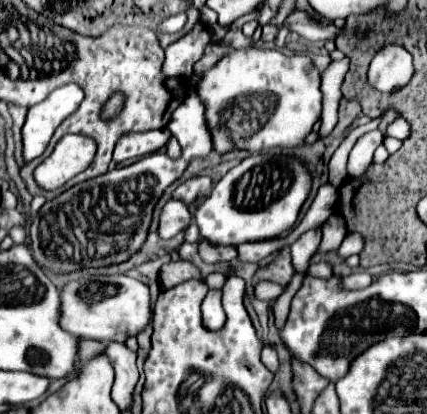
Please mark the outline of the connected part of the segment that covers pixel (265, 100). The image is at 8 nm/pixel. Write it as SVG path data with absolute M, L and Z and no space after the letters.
M249 45L249 47L241 47L241 49L231 49L229 53L225 53L213 67L209 67L207 71L203 71L199 83L197 83L197 95L199 99L203 101L205 105L205 119L207 119L207 127L209 127L209 133L211 133L211 139L213 139L213 149L223 155L223 153L229 153L233 149L243 149L243 151L263 151L263 149L275 149L275 147L281 147L281 149L295 149L295 147L303 147L305 145L305 137L311 133L315 121L319 119L321 115L321 89L319 89L321 81L319 81L319 69L313 65L311 57L305 55L305 53L295 53L295 55L285 55L281 53L279 49L267 49L267 47L255 47L255 45Z

